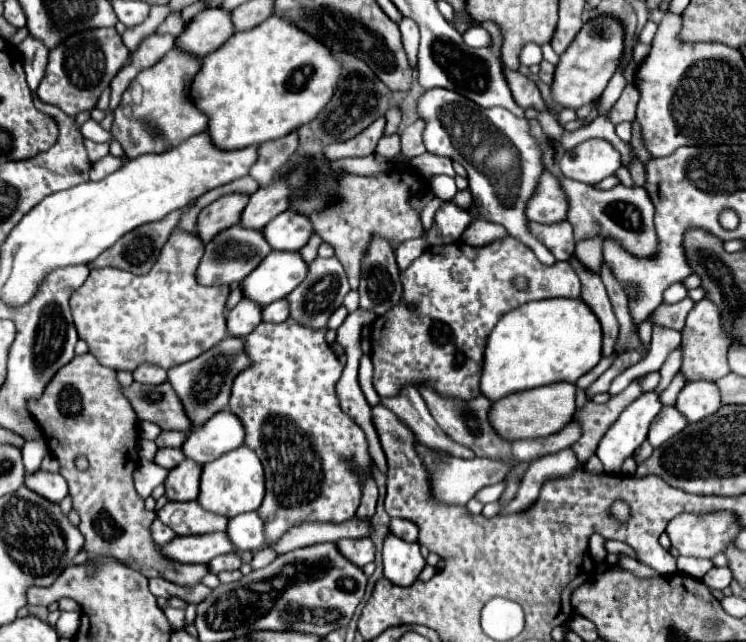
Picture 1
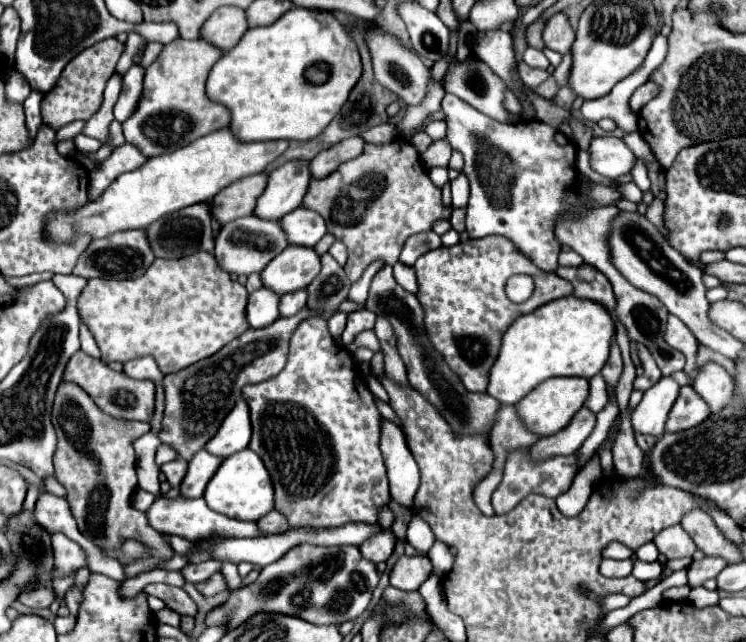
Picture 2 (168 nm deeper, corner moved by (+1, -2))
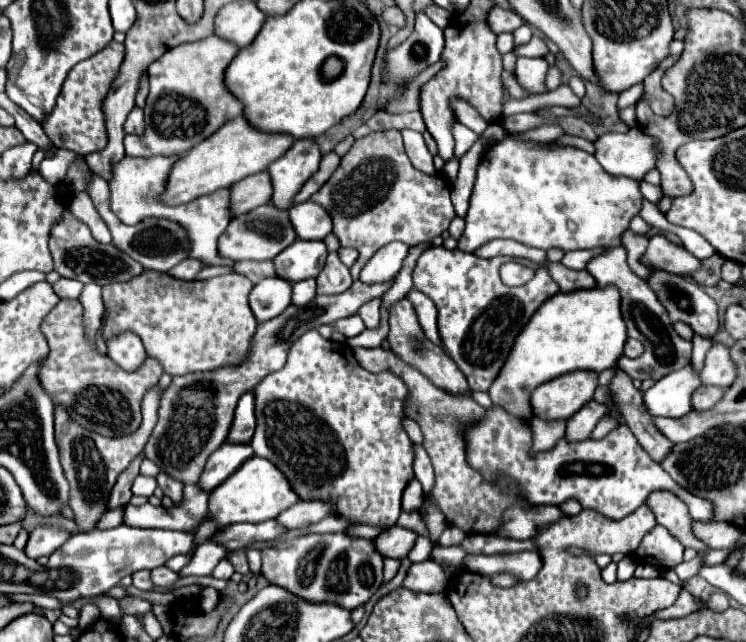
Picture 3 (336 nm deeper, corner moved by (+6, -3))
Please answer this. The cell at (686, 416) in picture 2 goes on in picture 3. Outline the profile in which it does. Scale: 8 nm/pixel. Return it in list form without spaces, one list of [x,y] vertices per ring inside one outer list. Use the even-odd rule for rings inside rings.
[[[714,385],[700,387],[694,397],[694,411],[712,409],[712,405],[716,405],[716,401],[720,401],[726,391],[728,391],[726,387],[714,387]]]

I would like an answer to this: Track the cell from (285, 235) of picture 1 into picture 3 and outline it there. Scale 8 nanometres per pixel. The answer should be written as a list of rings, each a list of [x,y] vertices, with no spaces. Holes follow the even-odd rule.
[[[314,201],[290,207],[290,221],[300,239],[324,239],[332,233],[330,215]]]

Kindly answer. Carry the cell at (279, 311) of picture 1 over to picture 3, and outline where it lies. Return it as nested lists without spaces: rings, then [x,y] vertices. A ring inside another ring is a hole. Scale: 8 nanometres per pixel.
[[[304,279],[294,283],[294,293],[292,293],[294,305],[306,305],[314,297],[316,297],[316,279]]]

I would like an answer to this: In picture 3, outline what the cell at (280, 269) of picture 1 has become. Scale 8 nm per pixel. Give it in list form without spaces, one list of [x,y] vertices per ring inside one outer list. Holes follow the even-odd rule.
[[[296,239],[280,257],[274,257],[276,275],[296,283],[302,279],[318,277],[320,269],[324,269],[328,257],[328,249],[324,241],[302,241]]]

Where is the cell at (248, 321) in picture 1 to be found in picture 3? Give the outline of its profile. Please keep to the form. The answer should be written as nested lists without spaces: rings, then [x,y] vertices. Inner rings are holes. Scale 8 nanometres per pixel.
[[[272,277],[254,285],[250,293],[250,309],[262,323],[280,315],[292,303],[292,283]]]

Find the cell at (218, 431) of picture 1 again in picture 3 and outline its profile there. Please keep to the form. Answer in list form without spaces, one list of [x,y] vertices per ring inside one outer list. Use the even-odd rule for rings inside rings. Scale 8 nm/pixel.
[[[248,391],[238,401],[234,423],[232,423],[232,433],[228,435],[228,441],[250,441],[254,435],[254,427],[256,427],[254,391]]]

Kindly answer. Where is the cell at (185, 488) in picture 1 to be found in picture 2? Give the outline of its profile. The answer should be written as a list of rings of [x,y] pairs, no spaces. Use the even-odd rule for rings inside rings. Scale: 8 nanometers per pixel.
[[[205,450],[197,452],[189,460],[189,470],[179,486],[181,496],[183,498],[201,498],[207,482],[211,480],[211,476],[219,468],[219,464],[221,464],[221,460],[217,460],[217,456],[209,456],[209,452],[205,452]]]

